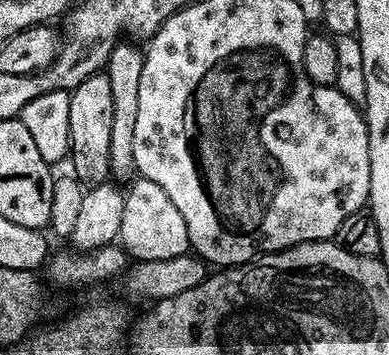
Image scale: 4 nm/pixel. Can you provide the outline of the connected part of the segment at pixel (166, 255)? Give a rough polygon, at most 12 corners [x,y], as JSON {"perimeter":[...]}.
{"perimeter":[[152,179],[125,190],[117,240],[134,261],[191,252],[184,215]]}

